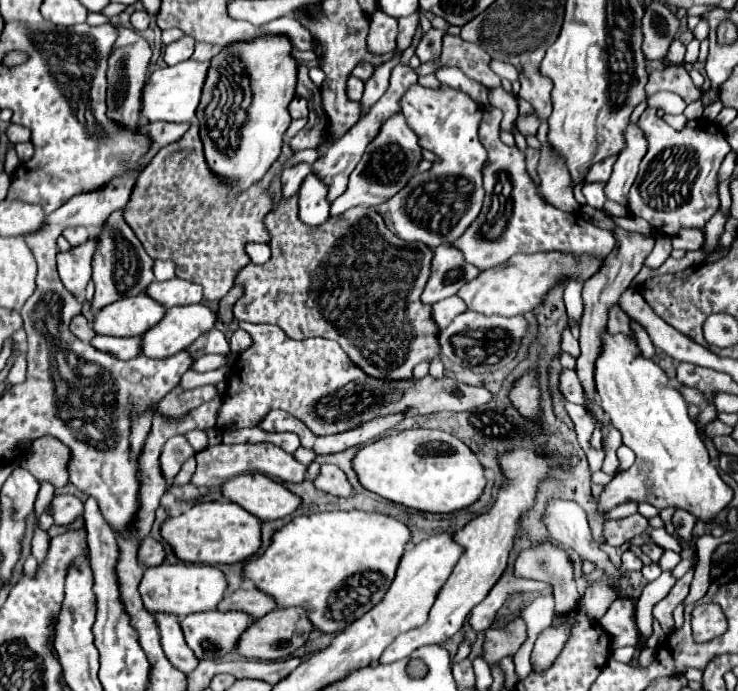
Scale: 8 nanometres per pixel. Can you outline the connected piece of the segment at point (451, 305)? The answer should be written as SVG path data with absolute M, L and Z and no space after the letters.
M447 297L439 303L433 305L433 313L435 313L435 323L445 329L457 315L461 315L463 311L467 311L467 303L461 301L461 297Z

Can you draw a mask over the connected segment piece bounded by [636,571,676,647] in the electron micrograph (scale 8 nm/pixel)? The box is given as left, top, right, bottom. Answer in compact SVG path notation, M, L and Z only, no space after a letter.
M663 571L656 580L644 587L636 607L637 626L643 637L643 647L646 647L647 639L653 635L653 607L668 595L675 583L676 579L671 572Z

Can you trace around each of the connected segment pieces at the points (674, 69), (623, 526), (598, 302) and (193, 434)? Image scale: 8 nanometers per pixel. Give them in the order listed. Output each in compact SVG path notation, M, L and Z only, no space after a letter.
M667 65L661 71L653 71L649 75L649 83L645 86L647 95L657 91L677 93L685 103L693 103L701 97L701 91L693 85L689 73L683 65Z
M639 513L627 517L627 519L619 519L619 521L607 521L603 527L603 535L605 541L609 545L623 545L627 541L631 541L633 537L641 535L647 529L647 519L641 517Z
M585 205L583 207L583 213L585 217L591 217L591 221L603 229L615 229L615 239L617 239L617 245L615 249L603 259L603 269L591 277L591 281L585 281L583 285L583 303L585 303L585 311L583 311L583 319L581 319L581 337L579 337L579 343L581 343L581 353L577 357L577 365L575 365L575 371L577 371L577 377L581 381L581 387L583 387L583 393L585 393L585 403L591 405L595 401L595 361L599 357L599 353L603 351L603 333L607 331L607 319L609 319L609 309L613 305L617 305L621 293L629 287L629 283L633 281L633 277L641 271L647 255L651 253L653 249L653 235L641 235L641 233L631 233L631 231L623 231L619 229L607 215L603 215L601 211Z
M193 429L193 431L187 431L185 437L187 437L187 441L193 445L195 451L203 451L203 449L207 449L207 433L205 433L205 431L201 431L201 429Z

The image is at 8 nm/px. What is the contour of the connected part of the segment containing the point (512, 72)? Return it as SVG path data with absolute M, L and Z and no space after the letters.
M492 59L490 67L497 75L499 75L499 77L501 77L501 79L507 79L510 82L518 80L518 70L509 63L503 63L502 61Z

